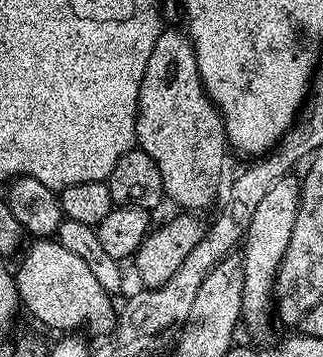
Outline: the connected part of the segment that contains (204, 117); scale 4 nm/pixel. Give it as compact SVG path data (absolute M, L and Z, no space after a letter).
M176 27L161 28L154 51L150 51L150 63L146 63L146 75L142 75L136 145L158 163L165 198L181 210L201 211L220 189L226 150L224 121L204 89L191 37L183 28L172 28Z

